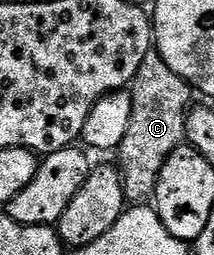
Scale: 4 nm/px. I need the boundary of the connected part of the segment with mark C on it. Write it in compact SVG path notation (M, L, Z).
M153 50L142 58L142 66L138 66L138 74L134 74L130 91L130 126L118 149L118 167L124 183L125 201L148 202L156 195L158 174L162 174L166 158L170 158L172 151L185 143L184 131L188 113L194 104L194 89L181 76L174 74L159 52Z

